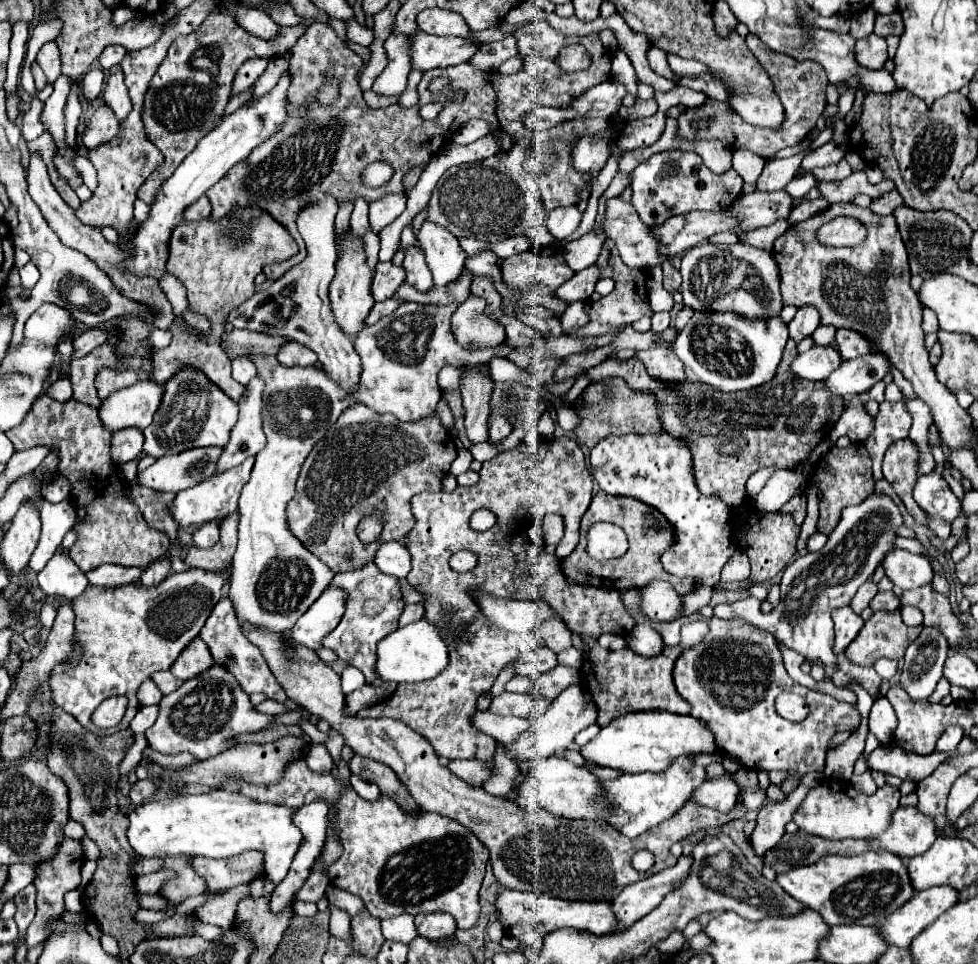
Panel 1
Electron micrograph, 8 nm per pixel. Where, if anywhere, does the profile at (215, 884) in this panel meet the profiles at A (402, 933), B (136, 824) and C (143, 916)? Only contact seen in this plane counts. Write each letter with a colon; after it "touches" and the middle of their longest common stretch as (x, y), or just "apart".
A: apart
B: touches (236, 855)
C: apart

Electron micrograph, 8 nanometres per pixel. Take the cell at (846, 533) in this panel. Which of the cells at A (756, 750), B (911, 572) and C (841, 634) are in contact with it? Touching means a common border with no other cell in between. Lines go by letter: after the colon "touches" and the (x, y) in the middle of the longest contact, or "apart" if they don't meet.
A: touches (761, 628)
B: touches (885, 555)
C: touches (832, 627)

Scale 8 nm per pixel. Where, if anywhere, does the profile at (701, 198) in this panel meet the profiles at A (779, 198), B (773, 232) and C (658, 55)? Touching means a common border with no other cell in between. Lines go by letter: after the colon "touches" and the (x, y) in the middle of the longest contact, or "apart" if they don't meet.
A: touches (733, 201)
B: apart
C: apart

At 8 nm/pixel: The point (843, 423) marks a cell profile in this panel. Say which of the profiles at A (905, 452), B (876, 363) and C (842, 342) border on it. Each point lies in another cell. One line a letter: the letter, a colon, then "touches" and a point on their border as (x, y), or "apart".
A: apart
B: touches (866, 390)
C: apart

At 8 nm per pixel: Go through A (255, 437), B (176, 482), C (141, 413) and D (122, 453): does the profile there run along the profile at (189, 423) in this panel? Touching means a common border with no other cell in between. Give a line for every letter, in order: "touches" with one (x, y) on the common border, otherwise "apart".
A: touches (234, 424)
B: touches (190, 448)
C: touches (157, 408)
D: touches (143, 442)

